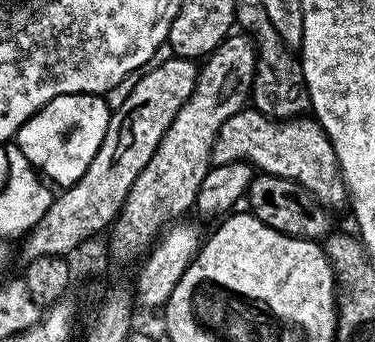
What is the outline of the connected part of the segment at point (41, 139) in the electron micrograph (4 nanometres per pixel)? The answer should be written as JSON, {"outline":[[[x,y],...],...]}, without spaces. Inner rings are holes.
{"outline":[[[85,92],[58,96],[19,127],[17,143],[25,158],[52,185],[70,186],[77,183],[81,174],[85,174],[89,162],[93,162],[93,154],[97,154],[101,138],[105,138],[105,130],[111,121],[112,109],[107,108],[103,100],[106,99],[102,95]]]}

